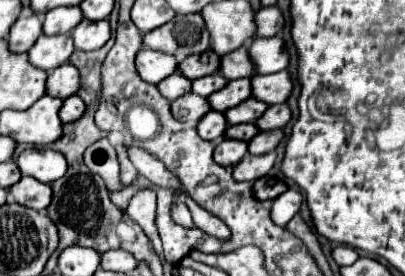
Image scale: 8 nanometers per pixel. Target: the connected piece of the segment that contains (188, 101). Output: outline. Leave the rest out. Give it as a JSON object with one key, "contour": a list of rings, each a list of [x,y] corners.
{"contour":[[[186,94],[186,96],[180,96],[178,100],[172,102],[172,112],[174,112],[174,118],[176,120],[182,120],[184,124],[196,124],[206,112],[210,110],[210,104],[206,98],[202,96],[196,96],[196,94]]]}

